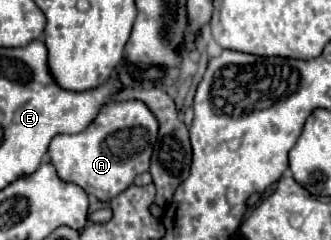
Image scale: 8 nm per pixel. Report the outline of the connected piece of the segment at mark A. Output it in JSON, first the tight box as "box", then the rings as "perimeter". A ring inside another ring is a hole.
{"box":[49,102,157,202],"perimeter":[[[109,102],[83,132],[57,134],[49,144],[49,162],[63,182],[81,186],[89,196],[101,202],[111,202],[133,184],[137,174],[149,170],[157,128],[155,116],[143,102]]]}

